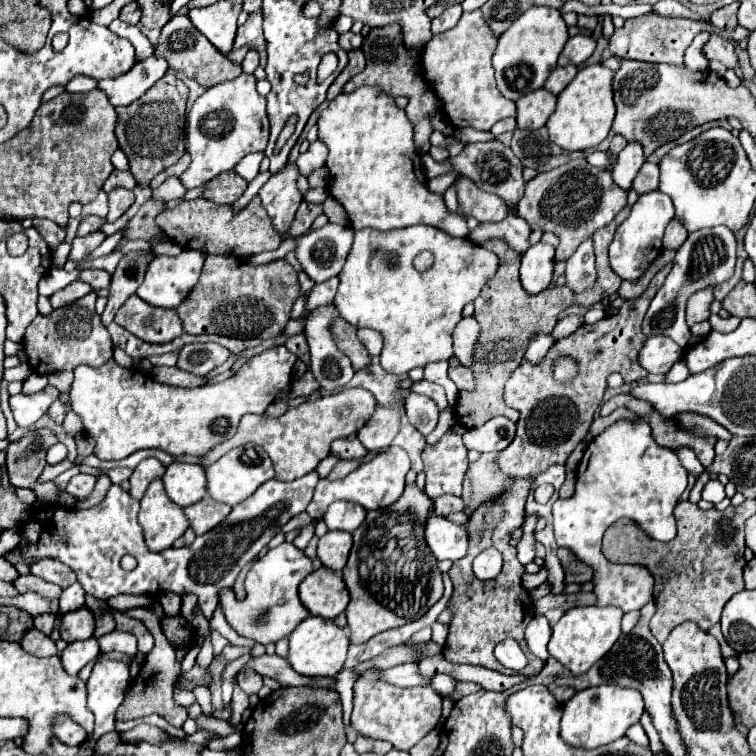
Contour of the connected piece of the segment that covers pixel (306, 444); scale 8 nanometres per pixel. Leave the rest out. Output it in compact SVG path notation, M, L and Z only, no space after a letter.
M343 388L335 394L323 396L317 402L305 402L297 408L289 408L283 416L273 418L267 414L245 414L241 418L239 430L235 438L215 446L211 454L205 454L205 466L219 460L229 450L241 446L243 442L259 442L259 446L265 448L269 458L275 466L275 478L279 480L297 480L317 468L317 464L329 454L329 446L337 438L347 438L349 434L355 434L363 422L371 416L371 410L375 408L375 398L371 392L363 388Z

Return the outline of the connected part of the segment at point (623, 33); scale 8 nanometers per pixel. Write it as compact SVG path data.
M647 14L639 18L627 20L627 26L616 28L609 39L608 48L615 56L627 60L641 60L641 62L667 62L667 64L683 64L683 52L693 42L695 34L708 31L720 36L720 29L709 22L689 20L689 18L665 18L659 14Z

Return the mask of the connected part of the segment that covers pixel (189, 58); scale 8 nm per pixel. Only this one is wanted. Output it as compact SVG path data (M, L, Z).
M175 16L169 22L169 26L163 28L155 54L161 54L163 58L167 58L169 70L175 70L175 72L183 70L189 78L193 78L195 82L199 82L205 88L211 88L219 82L233 80L243 72L239 64L233 64L225 54L221 54L215 46L211 46L211 42L191 24L191 20L187 16Z

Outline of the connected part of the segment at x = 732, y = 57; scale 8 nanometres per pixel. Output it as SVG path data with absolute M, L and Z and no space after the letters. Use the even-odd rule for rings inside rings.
M711 36L709 42L703 46L703 54L707 60L719 60L727 68L733 68L737 64L735 46L731 40L723 40L719 36Z

